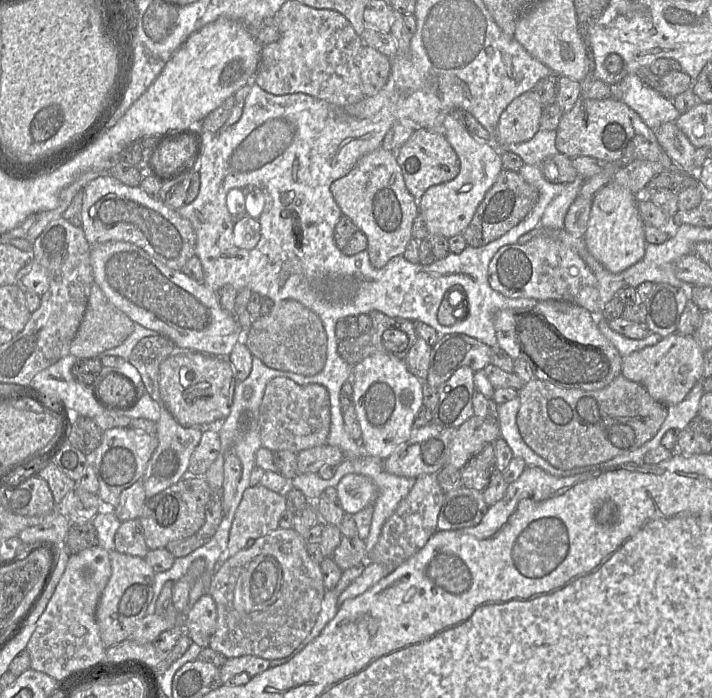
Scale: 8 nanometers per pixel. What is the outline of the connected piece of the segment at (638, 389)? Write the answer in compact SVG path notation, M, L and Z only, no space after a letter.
M622 373L604 388L592 391L562 388L533 378L519 390L519 398L517 425L521 437L535 453L563 470L584 466L603 467L600 464L640 448L658 433L668 413L668 406L654 400L641 384L628 380Z

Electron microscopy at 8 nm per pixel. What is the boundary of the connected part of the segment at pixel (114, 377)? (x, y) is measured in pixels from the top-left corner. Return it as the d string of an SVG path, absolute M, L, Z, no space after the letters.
M118 372L105 374L97 383L97 390L101 399L111 408L129 408L138 401L137 389L132 381Z

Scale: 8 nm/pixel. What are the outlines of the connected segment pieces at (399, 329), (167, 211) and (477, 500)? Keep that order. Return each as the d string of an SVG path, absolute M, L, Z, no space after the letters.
M376 310L368 315L372 321L371 329L356 338L339 341L339 356L351 367L376 353L404 360L418 338L414 322L389 317Z
M107 175L91 180L83 190L81 228L90 245L108 241L129 242L173 270L180 270L188 259L195 255L196 234L191 222L180 216L177 210L167 207L159 198L150 197L139 186L127 186Z
M461 486L444 494L437 529L453 530L475 526L482 520L488 507L482 491Z

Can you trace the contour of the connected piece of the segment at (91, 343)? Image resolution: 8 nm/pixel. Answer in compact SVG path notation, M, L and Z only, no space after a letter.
M94 282L80 326L70 344L70 355L78 359L96 358L105 350L120 345L133 331L135 323L115 307Z

